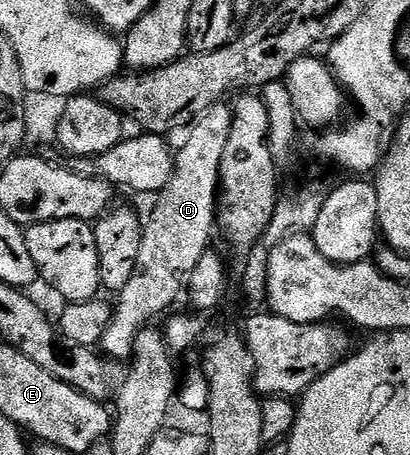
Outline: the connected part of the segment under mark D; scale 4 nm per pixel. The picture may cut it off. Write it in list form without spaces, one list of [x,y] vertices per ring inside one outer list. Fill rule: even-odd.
[[[220,102],[209,106],[209,110],[197,114],[197,118],[186,129],[187,137],[184,138],[183,145],[174,153],[175,168],[171,171],[169,182],[154,197],[155,205],[152,206],[151,213],[145,216],[141,250],[135,259],[133,275],[130,276],[126,286],[117,293],[111,313],[111,324],[103,335],[102,355],[112,361],[114,361],[113,359],[123,360],[123,362],[130,361],[133,342],[137,340],[137,334],[141,334],[141,330],[154,321],[151,320],[154,316],[161,315],[178,296],[181,296],[185,288],[185,281],[190,277],[193,266],[197,266],[197,262],[201,262],[201,258],[212,247],[211,231],[214,233],[217,228],[221,154],[225,152],[225,142],[229,138],[233,115],[232,109],[228,105],[226,108],[225,105],[226,103]]]

